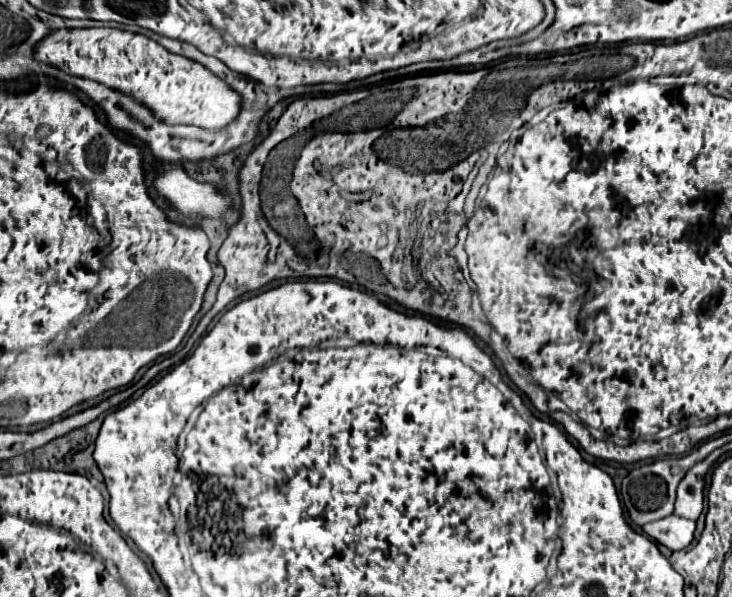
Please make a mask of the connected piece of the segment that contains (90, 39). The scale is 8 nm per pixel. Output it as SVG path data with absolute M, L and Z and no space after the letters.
M89 27L89 29L53 29L49 31L35 47L33 47L33 59L39 63L49 63L59 69L63 69L67 75L83 77L97 81L113 91L125 93L147 109L153 111L153 115L159 117L159 121L167 125L195 125L207 131L223 131L227 129L241 113L241 97L235 89L229 89L225 81L215 77L209 69L201 67L193 59L187 59L183 55L169 53L165 47L161 47L157 41L131 33L121 29L109 29L109 27Z

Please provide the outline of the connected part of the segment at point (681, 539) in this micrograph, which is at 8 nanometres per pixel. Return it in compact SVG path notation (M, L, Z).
M669 515L665 519L647 523L643 531L655 539L657 543L665 545L671 551L681 551L691 545L693 535L695 535L695 521L683 519L677 515Z

